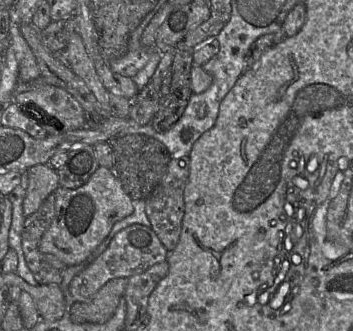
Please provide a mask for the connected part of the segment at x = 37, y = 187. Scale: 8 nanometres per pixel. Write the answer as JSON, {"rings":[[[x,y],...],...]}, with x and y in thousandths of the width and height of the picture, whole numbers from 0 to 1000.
{"rings":[[[139,492],[96,498],[76,526],[79,565],[65,607],[71,659],[99,644],[119,610],[170,562],[161,514]]]}

